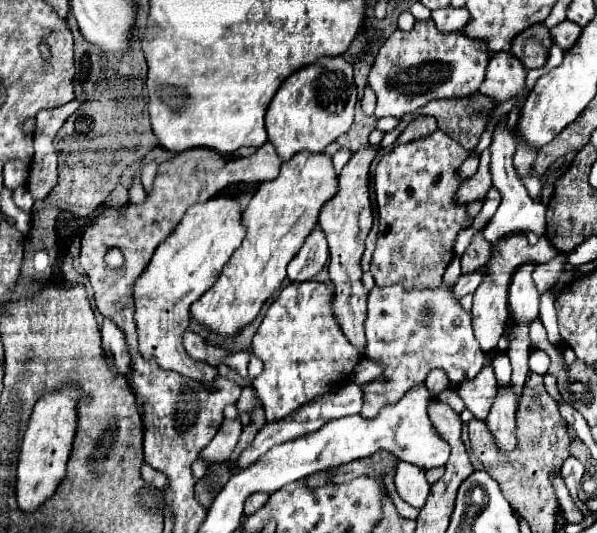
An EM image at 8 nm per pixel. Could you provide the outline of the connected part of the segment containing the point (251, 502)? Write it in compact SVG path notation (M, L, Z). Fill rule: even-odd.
M256 492L252 494L250 498L246 498L246 504L244 504L244 516L252 516L256 510L260 510L264 504L268 502L268 494L266 492Z

